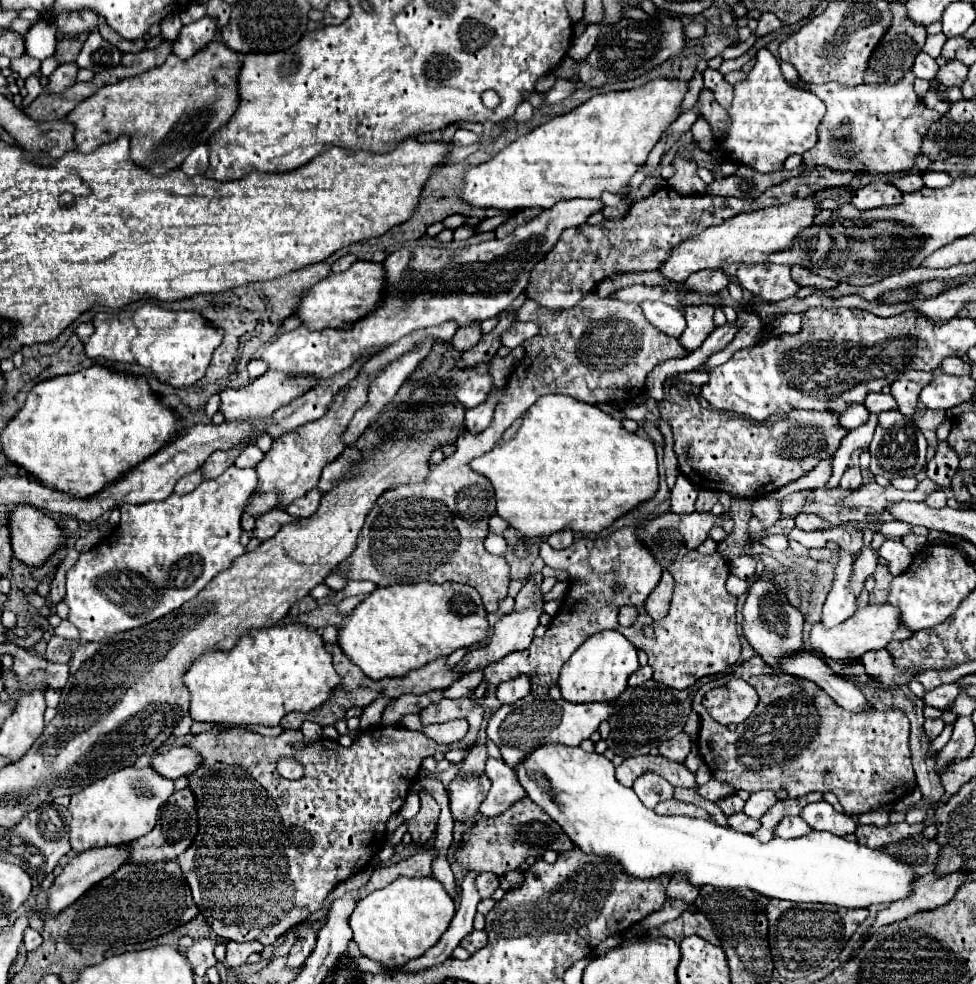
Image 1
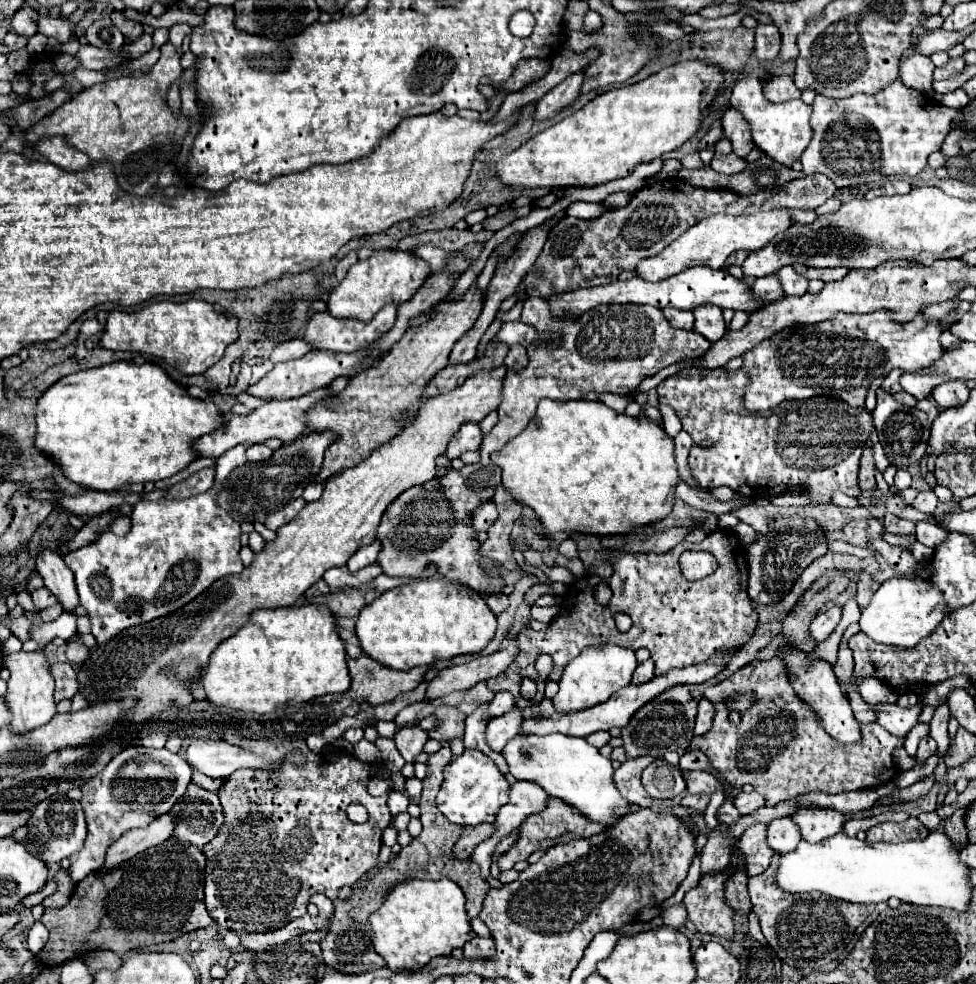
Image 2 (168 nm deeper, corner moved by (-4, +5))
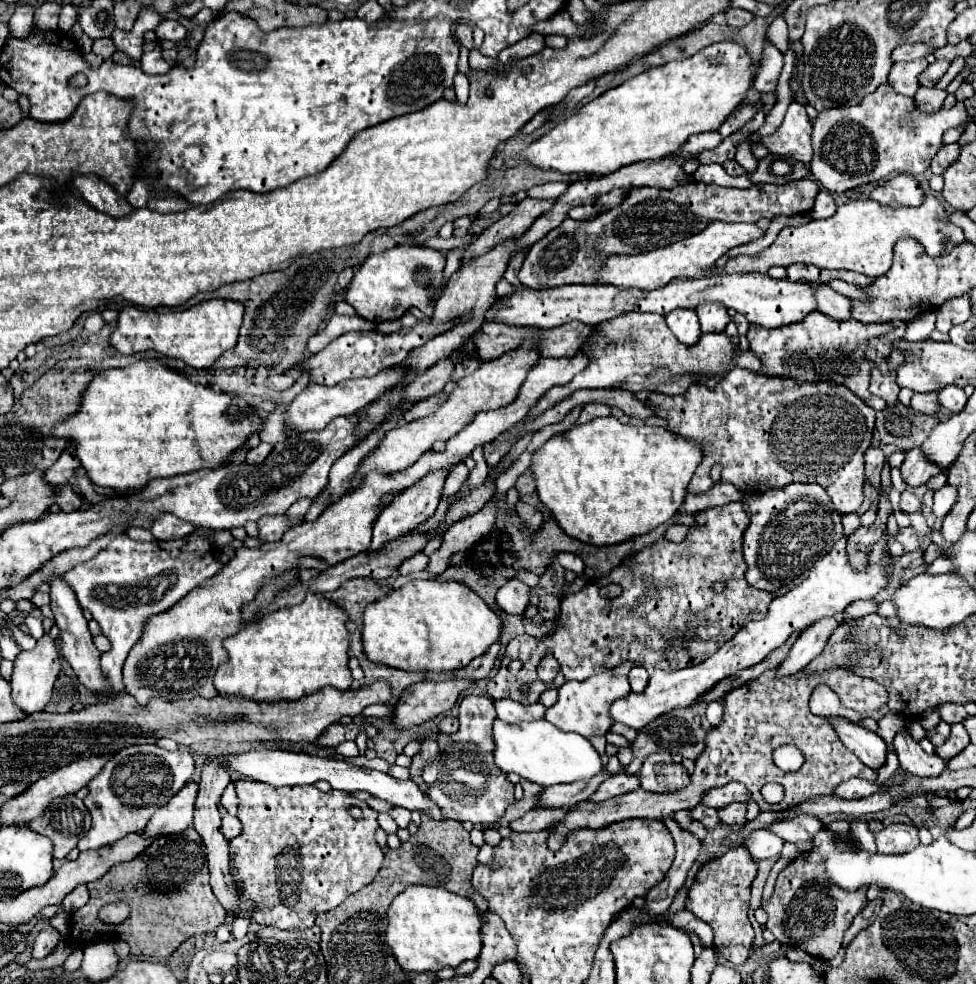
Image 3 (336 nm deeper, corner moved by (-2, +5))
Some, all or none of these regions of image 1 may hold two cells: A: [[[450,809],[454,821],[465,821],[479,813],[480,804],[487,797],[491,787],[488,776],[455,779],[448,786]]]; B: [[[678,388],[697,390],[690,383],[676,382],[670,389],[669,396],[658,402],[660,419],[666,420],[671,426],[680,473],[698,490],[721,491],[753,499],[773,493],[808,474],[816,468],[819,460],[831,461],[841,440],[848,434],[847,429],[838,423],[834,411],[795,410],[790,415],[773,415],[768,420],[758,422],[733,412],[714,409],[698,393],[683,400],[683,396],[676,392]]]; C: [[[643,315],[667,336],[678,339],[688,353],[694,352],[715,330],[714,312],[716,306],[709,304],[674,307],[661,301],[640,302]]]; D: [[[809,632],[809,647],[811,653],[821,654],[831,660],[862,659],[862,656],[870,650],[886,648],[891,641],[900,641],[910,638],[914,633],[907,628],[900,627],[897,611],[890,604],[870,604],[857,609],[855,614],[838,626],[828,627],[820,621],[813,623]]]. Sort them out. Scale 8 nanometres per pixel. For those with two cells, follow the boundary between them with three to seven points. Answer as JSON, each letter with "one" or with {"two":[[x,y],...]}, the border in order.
{"A":"one","B":"one","C":{"two":[[682,308],[685,326],[679,338]]},"D":"one"}

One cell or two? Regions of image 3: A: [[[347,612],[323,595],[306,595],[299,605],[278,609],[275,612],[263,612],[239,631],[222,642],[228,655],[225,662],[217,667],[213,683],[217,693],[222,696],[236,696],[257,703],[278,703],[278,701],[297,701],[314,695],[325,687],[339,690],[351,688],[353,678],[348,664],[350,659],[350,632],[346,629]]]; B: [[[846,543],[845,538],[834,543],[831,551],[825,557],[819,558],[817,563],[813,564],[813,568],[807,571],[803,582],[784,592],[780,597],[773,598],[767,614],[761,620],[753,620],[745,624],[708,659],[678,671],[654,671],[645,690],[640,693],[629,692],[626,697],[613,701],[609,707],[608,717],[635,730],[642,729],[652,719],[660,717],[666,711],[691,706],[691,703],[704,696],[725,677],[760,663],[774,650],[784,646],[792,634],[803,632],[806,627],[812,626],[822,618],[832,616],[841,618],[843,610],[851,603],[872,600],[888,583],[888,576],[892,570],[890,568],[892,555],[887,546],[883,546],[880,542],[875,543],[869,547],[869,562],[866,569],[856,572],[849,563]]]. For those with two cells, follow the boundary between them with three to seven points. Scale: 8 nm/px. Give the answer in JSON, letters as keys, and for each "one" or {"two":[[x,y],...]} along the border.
{"A":"one","B":"one"}

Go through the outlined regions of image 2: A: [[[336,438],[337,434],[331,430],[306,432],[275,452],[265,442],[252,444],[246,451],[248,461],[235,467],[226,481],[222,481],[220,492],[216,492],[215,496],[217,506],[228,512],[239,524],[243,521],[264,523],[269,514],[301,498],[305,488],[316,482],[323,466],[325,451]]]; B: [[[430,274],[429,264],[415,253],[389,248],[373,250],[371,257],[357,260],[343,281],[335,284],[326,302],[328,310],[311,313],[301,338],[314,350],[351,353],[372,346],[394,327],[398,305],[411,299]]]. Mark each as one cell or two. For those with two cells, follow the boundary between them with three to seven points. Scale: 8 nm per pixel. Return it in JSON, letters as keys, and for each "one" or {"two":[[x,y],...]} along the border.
{"A":{"two":[[274,452],[264,460],[248,460]]},"B":{"two":[[397,306],[392,304],[383,306],[366,322],[350,317],[337,317],[327,312]]}}

